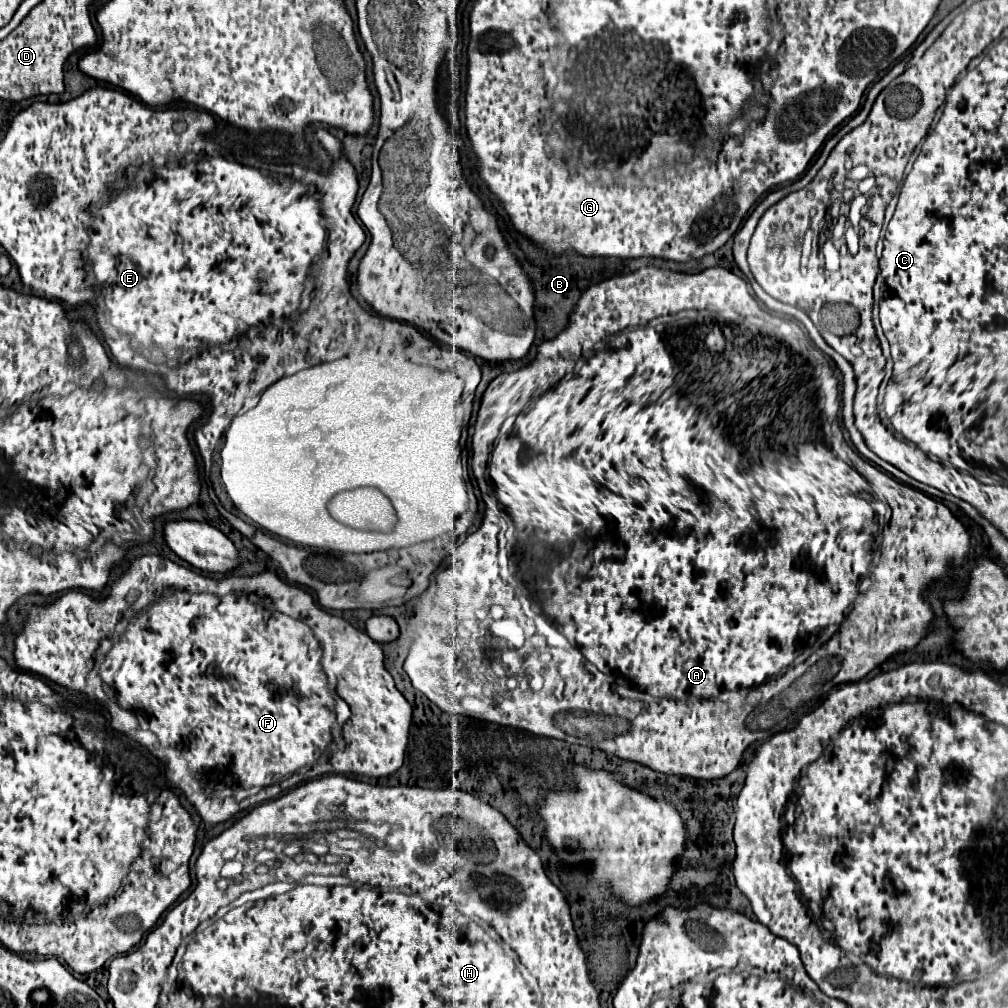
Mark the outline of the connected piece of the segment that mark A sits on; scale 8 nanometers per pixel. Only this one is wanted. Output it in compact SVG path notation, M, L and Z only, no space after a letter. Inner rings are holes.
M720 266L702 270L702 272L698 272L698 274L674 272L674 270L666 270L666 268L640 268L640 270L636 270L636 272L620 274L620 276L614 276L614 278L610 278L610 280L604 280L604 282L600 282L600 284L590 286L590 288L584 292L584 296L580 298L580 302L576 304L576 310L574 310L574 314L572 314L570 326L568 326L558 338L554 338L554 340L550 340L550 342L544 342L544 344L538 348L538 356L536 356L536 360L534 360L532 364L520 368L518 372L500 374L498 378L494 378L494 380L490 382L490 386L486 388L486 394L482 396L482 406L480 406L480 412L478 412L478 418L476 418L476 426L474 426L474 436L472 436L472 452L474 452L474 454L472 454L472 472L474 472L476 480L488 480L488 476L486 476L486 474L488 474L488 472L486 472L486 460L488 460L488 454L490 454L490 450L492 450L492 444L494 444L494 440L496 440L496 436L498 436L498 432L500 432L500 426L502 426L502 422L509 416L518 415L516 416L516 422L514 422L512 430L498 440L498 444L494 446L494 450L492 450L492 454L490 454L490 478L492 478L492 482L494 482L494 492L495 495L498 496L498 502L504 506L504 510L508 512L510 520L514 522L514 548L512 548L512 556L510 556L510 558L512 558L512 562L516 564L516 572L520 572L522 582L526 584L526 588L528 588L528 592L530 592L530 598L532 598L532 600L542 608L542 612L556 624L556 628L560 628L560 632L568 638L570 644L568 644L568 642L564 640L564 636L562 636L562 638L554 640L554 646L548 646L548 650L544 650L544 656L540 656L540 652L542 652L542 650L538 650L540 646L538 646L538 644L532 644L530 650L532 650L532 648L534 648L534 650L530 652L530 658L524 656L524 660L530 662L530 664L526 664L526 666L524 666L524 672L518 676L518 686L512 688L512 690L508 690L508 684L506 684L506 682L508 682L508 674L500 674L500 676L494 674L494 670L492 670L492 668L494 668L494 664L492 664L492 652L490 652L492 648L490 648L490 644L482 644L482 642L480 642L480 636L478 636L478 638L474 638L474 636L458 636L458 634L456 634L454 638L450 636L450 644L446 642L446 648L440 646L440 652L432 652L432 654L430 654L430 652L424 652L424 640L416 640L416 644L412 644L412 648L410 648L410 652L408 652L408 658L406 658L406 662L404 662L404 670L408 670L406 674L408 674L410 682L412 682L412 686L414 686L418 692L422 692L430 702L434 702L438 708L442 708L444 712L450 712L450 714L452 714L452 712L454 712L454 714L464 714L463 716L470 716L470 718L476 718L476 720L486 720L486 722L494 722L494 724L500 724L500 726L512 726L512 728L528 730L528 732L532 732L532 734L536 734L536 736L558 738L558 740L566 740L566 742L570 742L570 744L582 744L582 746L598 748L598 750L604 750L606 754L614 754L614 756L618 756L618 758L622 758L622 760L638 762L638 764L648 766L648 768L652 768L652 770L656 770L656 772L662 772L662 774L690 776L690 778L698 778L698 780L716 780L716 778L724 778L726 774L730 774L732 770L738 768L738 764L740 764L740 760L742 760L742 754L744 754L744 750L746 750L750 744L754 744L754 742L758 742L758 740L766 740L768 736L772 736L772 734L784 730L786 726L790 726L790 716L792 716L792 712L794 712L794 722L796 722L796 720L800 718L798 712L800 712L800 708L804 708L804 704L812 704L812 706L814 706L816 700L818 700L824 692L832 690L834 686L848 684L848 682L858 682L858 680L862 680L868 672L872 672L876 666L880 666L884 660L888 660L892 654L914 648L914 646L920 642L920 638L926 634L926 630L928 630L928 626L930 626L930 620L932 620L932 616L934 616L932 610L930 610L930 606L922 600L924 590L926 590L928 584L932 584L932 580L936 580L936 578L948 582L948 578L946 578L946 574L944 574L944 572L946 572L944 564L946 564L946 562L958 562L958 564L964 562L964 556L966 556L966 552L968 552L968 548L970 548L970 538L968 538L968 532L964 530L964 526L952 516L952 512L948 510L948 507L944 506L942 502L936 502L934 498L930 498L930 496L920 492L920 490L914 490L912 486L902 484L902 482L894 480L892 476L888 476L886 472L874 468L874 466L872 466L870 462L866 462L856 450L850 448L850 446L846 446L845 441L843 441L842 444L836 444L836 446L842 446L842 448L830 446L826 438L826 434L828 434L826 430L827 428L833 429L833 423L836 422L837 414L840 410L840 400L838 400L839 382L834 376L829 358L818 348L814 350L814 345L810 334L808 334L808 328L806 328L800 320L796 320L796 318L792 318L792 316L788 316L788 314L780 314L780 312L768 310L768 306L766 306L764 302L757 300L751 295L747 283L744 282L740 276L736 276L736 274L732 274L730 270L720 268ZM664 314L676 314L676 316L666 318L666 320L652 320L652 318L658 318L658 316L664 316ZM614 332L620 336L620 342L618 342L620 346L616 346L616 344L612 342L612 336L610 336L610 334L614 334ZM758 335L771 337L768 338L768 340L772 340L772 342L764 342L762 348L756 350L756 336ZM572 338L602 338L604 344L596 344L596 348L592 348L592 356L584 356L584 360L580 360L580 348L576 348L576 344L572 344ZM538 390L540 390L540 392L546 390L546 392L544 392L542 396L538 396L536 400L532 400ZM844 461L852 464L868 482L866 482L850 464L846 464ZM876 498L892 508L892 518L890 518L889 523L882 529L882 542L878 550L876 550L876 538L878 538L880 528L878 528L878 514L876 514L876 506L878 506L878 504L876 504L876 502L878 502ZM874 550L876 550L876 560L874 560L874 566L872 566L870 588L860 594L860 600L856 600L856 604L852 606L852 610L844 616L844 610L846 610L846 608L854 602L854 598L858 596L860 578L868 574L868 566L870 566L870 562L872 562ZM838 624L840 624L838 632L836 632L834 636L830 636L830 640L828 640L822 648L816 648L814 654L812 654L810 658L806 658L802 664L792 666L792 668L788 666L788 664L792 664L792 660L800 660L798 656L804 652L804 648L806 648L808 644L812 644L812 640L814 640L816 636L820 636L820 632L824 632L824 630L830 628L830 626L838 626ZM896 624L900 624L900 628L904 628L904 632L892 632L892 628L896 628ZM822 658L838 658L840 668L838 668L838 672L836 672L832 678L828 678L828 680L822 682L822 688L820 688L816 694L814 694L814 690L812 690L812 692L810 692L810 698L808 698L808 700L804 698L804 704L802 704L802 698L796 698L796 694L802 694L802 690L800 690L800 692L794 690L794 684L792 684L792 682L794 682L798 676L802 678L802 674L804 674L808 668L812 668L814 664L818 664ZM604 672L608 672L608 676L614 674L616 684L628 684L630 688L640 690L640 692L654 692L654 698L656 698L658 702L646 704L646 702L634 702L634 700L630 700L630 698L622 698L622 696L618 694L616 686L608 680L608 676L606 676ZM758 706L768 708L768 710L772 712L772 716L758 716ZM578 710L586 710L586 712L580 712L580 718L582 718L582 720L578 720L578 714L576 714L574 724L566 724L566 726L556 726L556 724L554 724L554 718L556 718L560 712L578 712ZM608 718L624 720L624 722L628 724L626 730L620 730L618 734L608 734L608 732L614 730L612 726L604 726L604 722L606 722Z

